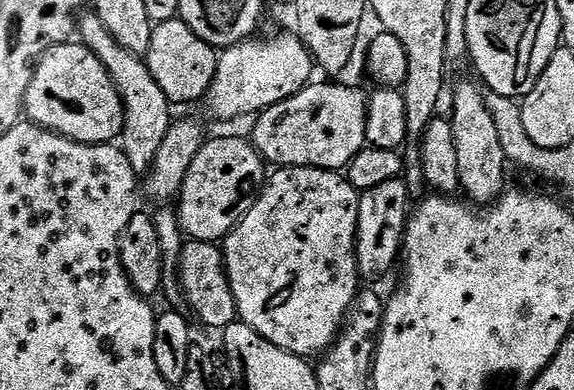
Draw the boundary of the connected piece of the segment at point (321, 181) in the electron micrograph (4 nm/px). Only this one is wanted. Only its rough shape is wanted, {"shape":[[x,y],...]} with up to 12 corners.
{"shape":[[285,166],[222,239],[241,321],[311,360],[361,289],[360,191]]}

